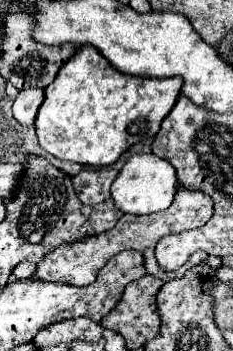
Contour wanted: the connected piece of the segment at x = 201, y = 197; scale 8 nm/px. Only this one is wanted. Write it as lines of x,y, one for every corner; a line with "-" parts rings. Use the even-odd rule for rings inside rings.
177,185
177,193
175,193
175,201
171,203
169,209
161,211
161,213
151,213
149,217
133,217
133,215
123,215
117,225
111,231
93,235
93,237
85,237
85,241
73,241
73,245
59,245
57,249
53,249
53,253
47,253
41,263
37,263
37,273
33,273
33,279
39,281
63,281
67,285
91,285
91,281
97,277
97,271
109,261
109,257
113,257
115,253
123,251
123,249
137,249
143,253
145,257
145,269
149,275
155,275
163,281
171,281
177,279
181,275
185,275
185,271
189,267
195,267
197,263
203,263
207,253
197,251
189,257
189,261
173,271
173,273
165,273
153,255
153,249
157,245
157,241
165,235
171,233
181,233
181,231
189,231
195,227
205,225
213,215
213,199
207,193
201,193
199,189
189,189
183,185

